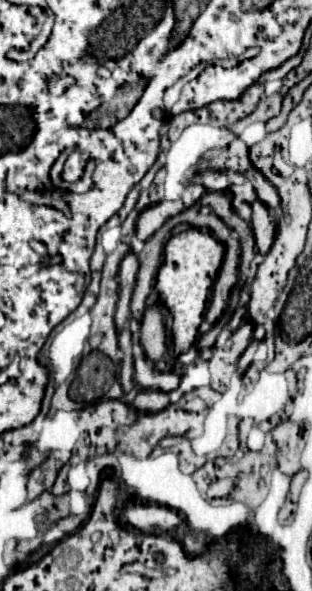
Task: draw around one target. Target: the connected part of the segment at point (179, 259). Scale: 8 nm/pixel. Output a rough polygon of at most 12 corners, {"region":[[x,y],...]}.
{"region":[[188,228],[164,246],[156,292],[172,358],[196,342],[224,246]]}

